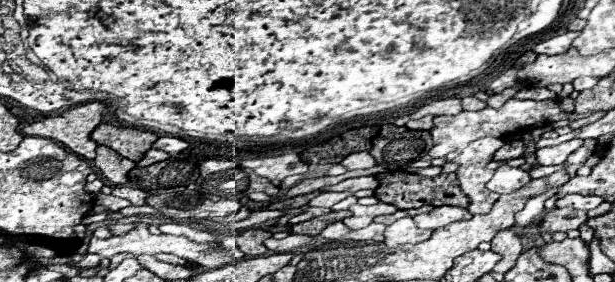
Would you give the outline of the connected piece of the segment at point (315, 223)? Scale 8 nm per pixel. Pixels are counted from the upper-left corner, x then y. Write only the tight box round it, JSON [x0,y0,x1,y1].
[293,210,349,234]

